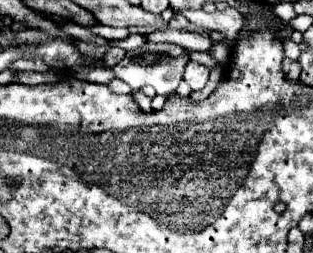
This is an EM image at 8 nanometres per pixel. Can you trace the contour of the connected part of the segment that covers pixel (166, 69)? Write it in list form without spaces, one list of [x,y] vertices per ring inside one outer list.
[[[143,44],[137,50],[129,50],[127,56],[113,68],[115,76],[131,86],[131,90],[141,90],[143,86],[153,86],[159,96],[171,96],[177,92],[179,82],[183,80],[183,70],[189,62],[189,54],[185,48],[177,44]]]

